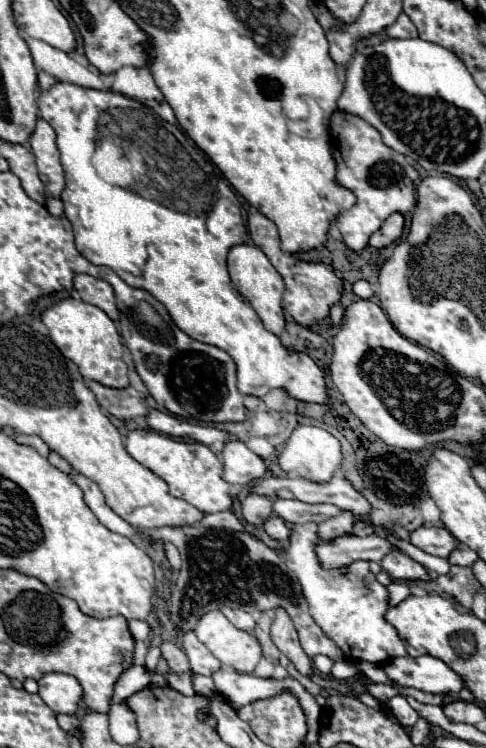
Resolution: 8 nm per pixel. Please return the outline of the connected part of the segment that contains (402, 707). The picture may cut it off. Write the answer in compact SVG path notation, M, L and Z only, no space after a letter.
M396 695L386 701L386 709L392 713L392 717L402 725L402 727L412 727L418 721L418 713L408 705L408 701L402 695Z

